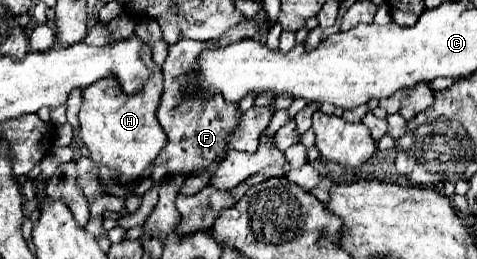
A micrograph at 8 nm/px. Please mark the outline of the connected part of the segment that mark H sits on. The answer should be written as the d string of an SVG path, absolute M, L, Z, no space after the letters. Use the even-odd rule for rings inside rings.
M148 50L140 52L140 58L150 68L152 76L146 86L134 94L122 92L114 76L102 78L82 90L80 110L80 136L84 146L90 150L90 158L96 166L108 166L120 172L120 182L134 182L162 152L166 146L166 134L156 120L156 110L162 98L162 70L154 64Z

